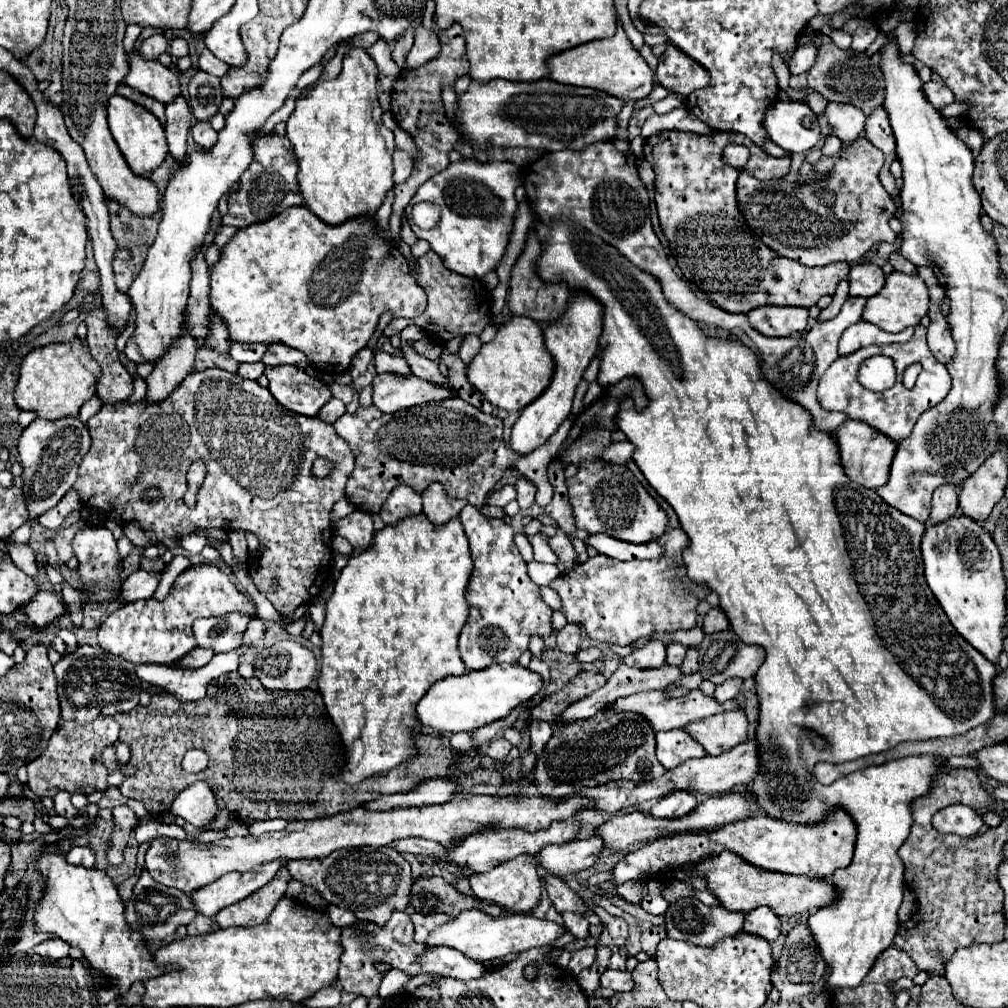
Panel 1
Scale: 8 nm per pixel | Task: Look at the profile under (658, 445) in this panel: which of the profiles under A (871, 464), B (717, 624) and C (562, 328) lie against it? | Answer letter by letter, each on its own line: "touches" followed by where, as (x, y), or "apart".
A: touches (844, 469)
B: touches (725, 615)
C: touches (602, 315)

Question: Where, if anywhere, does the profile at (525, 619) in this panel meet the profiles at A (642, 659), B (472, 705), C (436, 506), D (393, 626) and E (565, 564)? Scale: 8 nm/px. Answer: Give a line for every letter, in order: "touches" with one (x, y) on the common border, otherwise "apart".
A: apart
B: touches (491, 664)
C: touches (461, 510)
D: touches (464, 593)
E: apart

